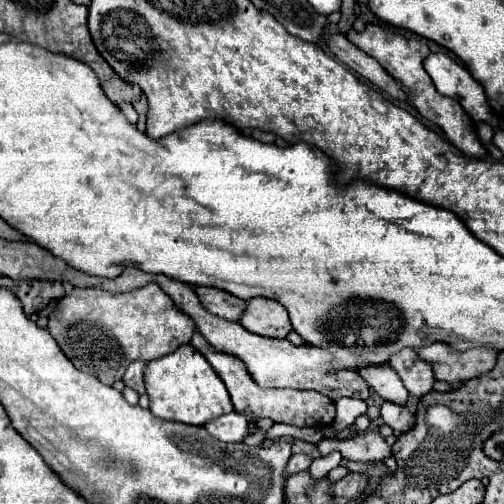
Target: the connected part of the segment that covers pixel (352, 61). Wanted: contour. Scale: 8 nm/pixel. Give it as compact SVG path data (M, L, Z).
M333 32L325 36L325 42L329 46L329 50L349 68L353 68L357 74L361 74L363 78L367 78L369 82L373 82L375 86L379 86L381 90L389 92L393 98L405 100L405 92L401 90L401 86L379 66L377 60L373 60L371 56L367 56L365 52L361 52L359 48L355 48L345 34L341 32Z

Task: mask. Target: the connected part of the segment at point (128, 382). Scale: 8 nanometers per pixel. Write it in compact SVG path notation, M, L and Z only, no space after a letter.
M137 360L137 362L133 362L133 364L129 364L129 366L127 366L125 376L123 376L125 386L129 386L129 388L133 388L133 390L137 390L139 394L143 394L143 392L145 392L145 378L143 378L145 366L147 366L147 362L145 362L145 360Z

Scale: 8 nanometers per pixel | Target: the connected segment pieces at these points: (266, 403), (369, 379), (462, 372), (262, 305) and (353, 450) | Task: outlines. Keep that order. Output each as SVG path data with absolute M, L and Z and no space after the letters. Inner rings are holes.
M199 332L193 334L191 338L191 346L197 348L207 362L213 366L213 370L219 374L219 378L225 382L227 392L233 400L233 406L237 412L253 412L255 418L271 418L273 422L285 422L285 424L293 424L293 426L323 426L323 424L331 424L335 418L335 404L333 400L329 400L327 396L321 396L319 392L309 392L309 390L293 390L293 388L273 388L273 390L263 390L259 388L249 372L245 370L245 366L229 356L229 354L221 354L217 352Z
M389 364L361 368L359 374L383 400L399 404L399 406L403 406L407 402L409 392L405 390L399 376L393 372L393 368Z
M433 342L425 348L419 348L419 356L421 360L433 366L437 380L445 380L459 386L469 378L489 372L495 366L497 350L489 346L481 346L481 348L457 352L451 344Z
M269 298L247 300L239 324L253 334L269 338L285 338L291 330L291 322L287 322L287 310Z
M381 420L371 422L371 426L361 432L359 436L351 438L351 440L321 440L319 444L315 444L319 448L321 454L329 454L331 450L339 450L343 458L347 460L385 460L393 454L391 446L379 436L377 426L375 424L383 424Z

